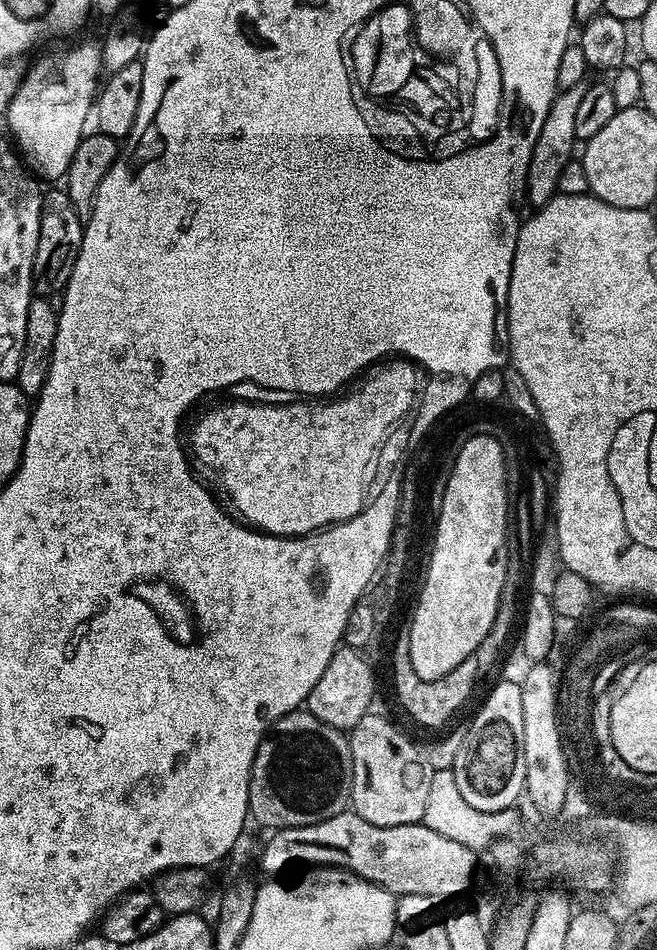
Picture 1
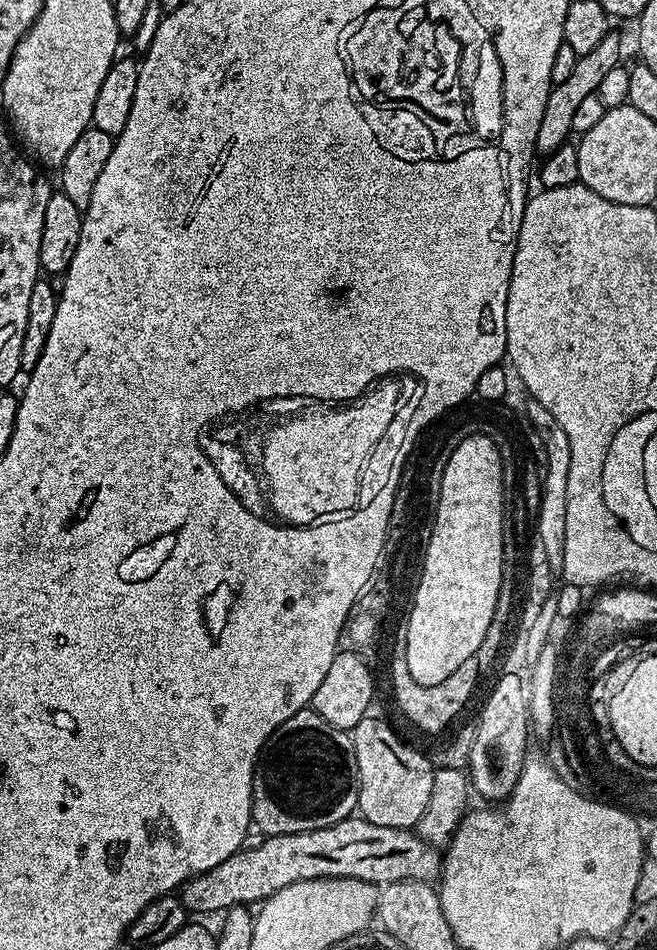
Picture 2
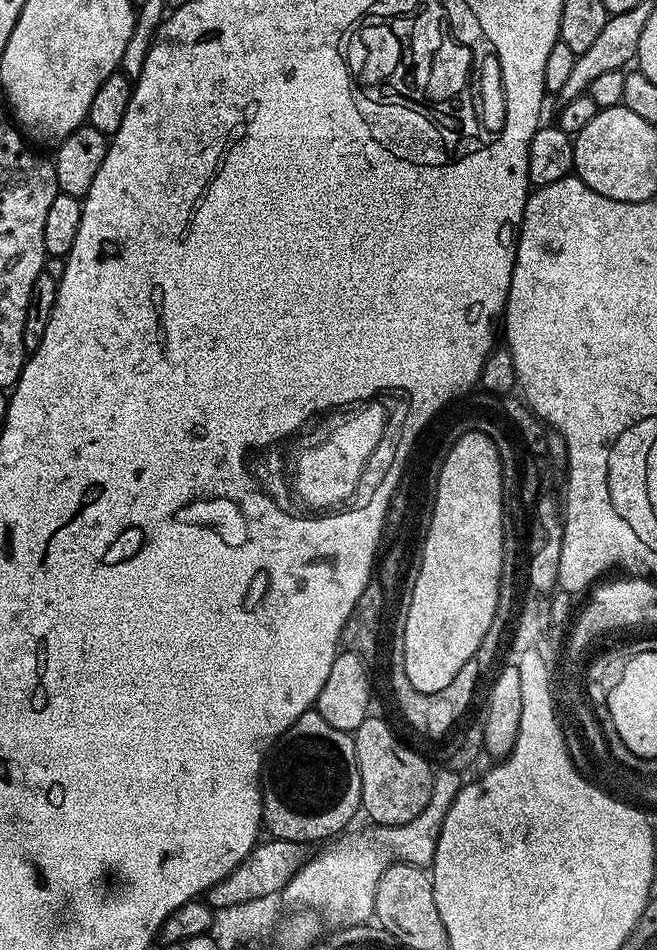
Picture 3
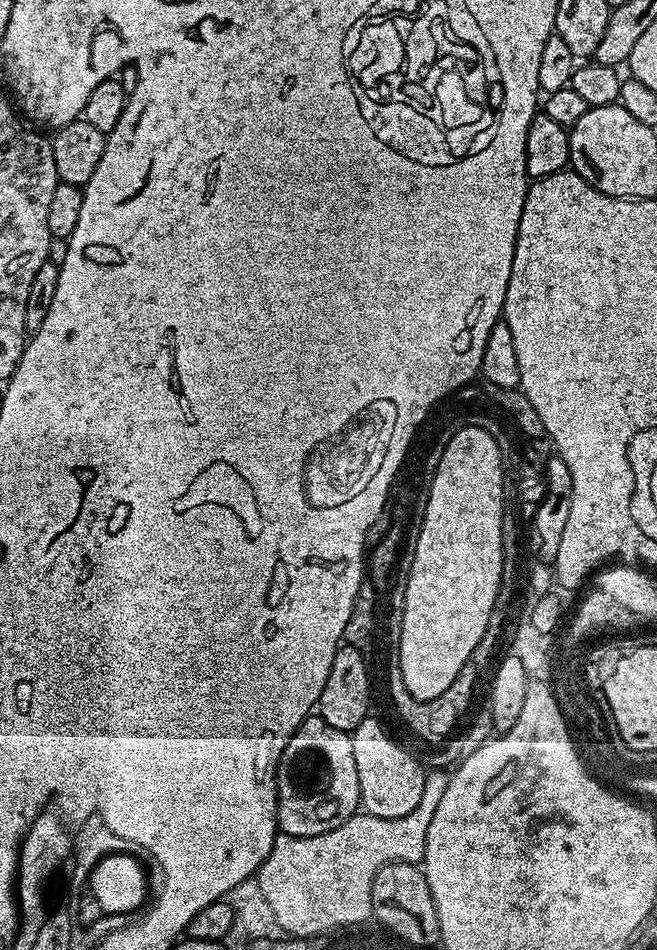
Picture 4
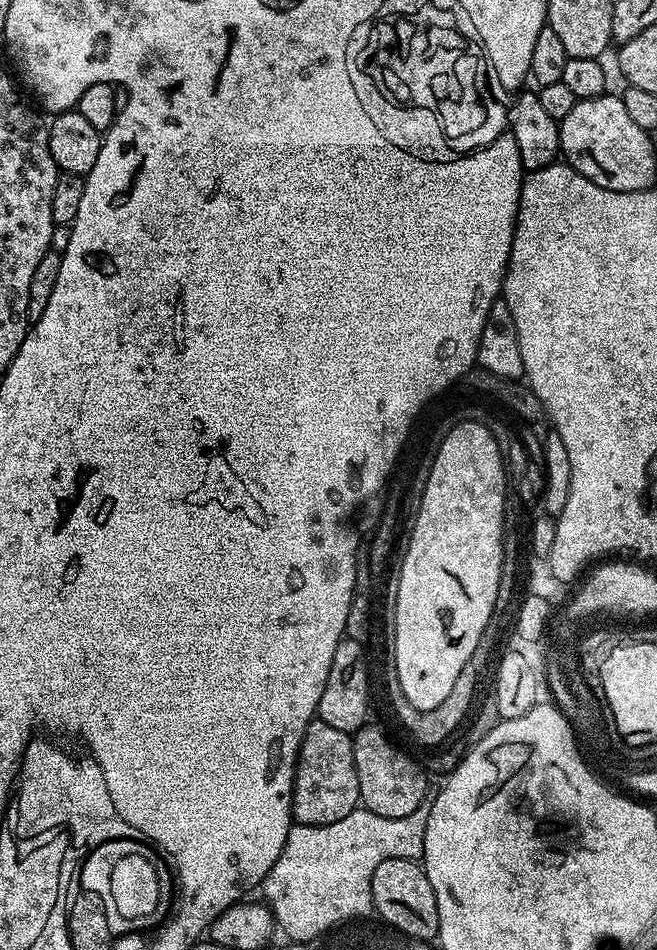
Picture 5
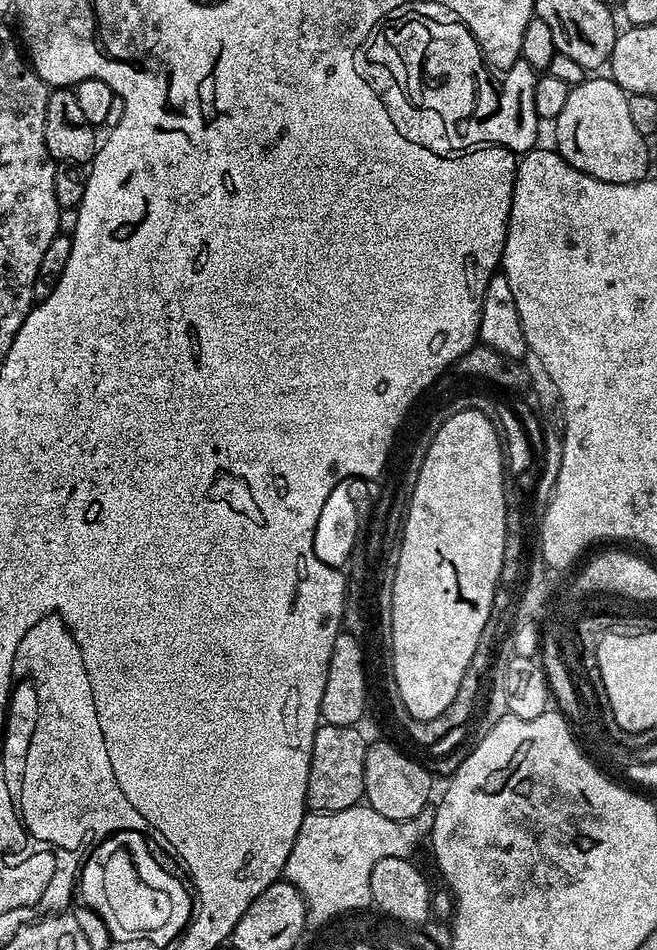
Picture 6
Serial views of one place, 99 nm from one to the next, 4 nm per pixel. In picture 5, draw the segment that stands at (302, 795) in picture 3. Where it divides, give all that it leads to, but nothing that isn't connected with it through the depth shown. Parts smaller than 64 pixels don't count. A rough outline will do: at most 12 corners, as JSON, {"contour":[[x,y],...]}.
{"contour":[[302,732],[292,818],[326,826],[360,804],[352,736]]}

